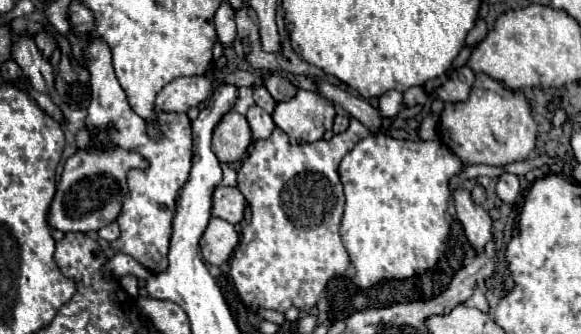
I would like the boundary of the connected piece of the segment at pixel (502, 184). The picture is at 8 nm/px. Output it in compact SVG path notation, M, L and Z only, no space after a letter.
M501 173L497 179L497 195L505 201L505 203L513 203L519 195L519 181L517 175L511 173Z

